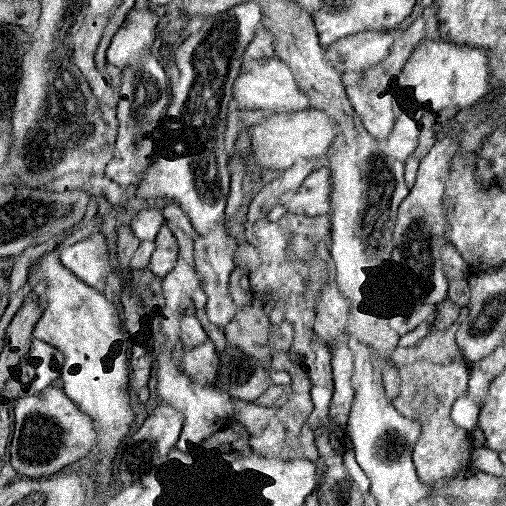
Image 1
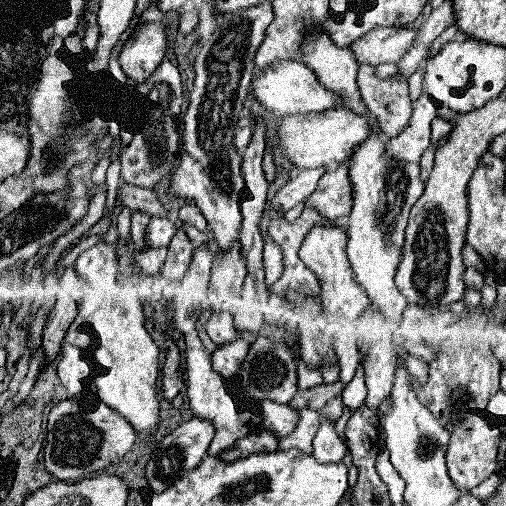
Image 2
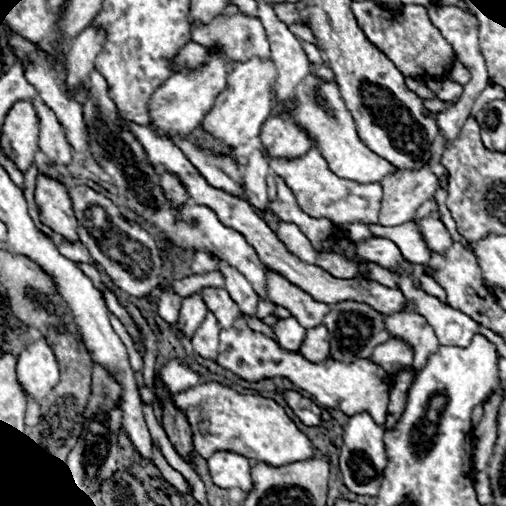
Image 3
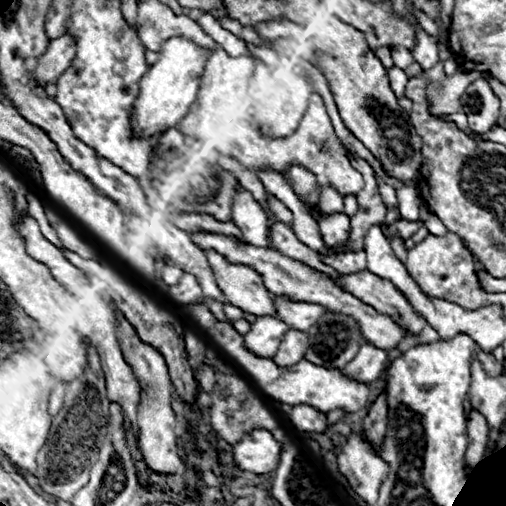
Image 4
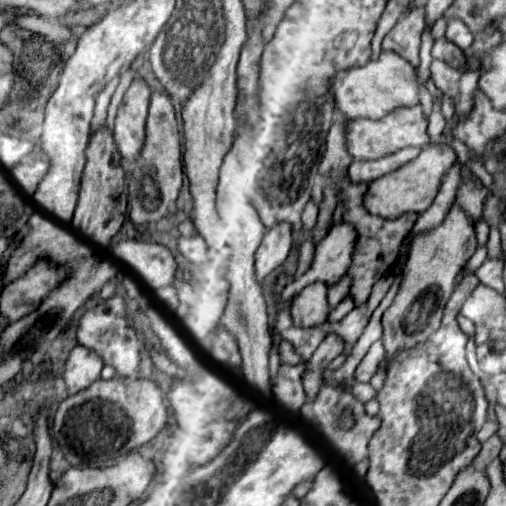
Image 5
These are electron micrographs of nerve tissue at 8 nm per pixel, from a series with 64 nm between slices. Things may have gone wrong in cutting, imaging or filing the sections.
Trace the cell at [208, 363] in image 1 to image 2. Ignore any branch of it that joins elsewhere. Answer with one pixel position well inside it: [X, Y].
[228, 361]

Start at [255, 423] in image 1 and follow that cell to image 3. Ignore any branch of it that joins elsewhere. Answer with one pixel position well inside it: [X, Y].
[396, 354]

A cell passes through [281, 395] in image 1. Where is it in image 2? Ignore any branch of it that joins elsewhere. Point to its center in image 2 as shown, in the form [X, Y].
[316, 398]

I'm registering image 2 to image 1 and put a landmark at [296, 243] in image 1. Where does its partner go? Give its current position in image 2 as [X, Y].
[311, 243]

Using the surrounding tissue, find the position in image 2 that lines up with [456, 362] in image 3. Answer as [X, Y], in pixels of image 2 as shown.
[306, 469]

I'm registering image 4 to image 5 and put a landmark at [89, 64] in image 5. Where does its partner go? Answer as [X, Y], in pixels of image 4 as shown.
[7, 238]

